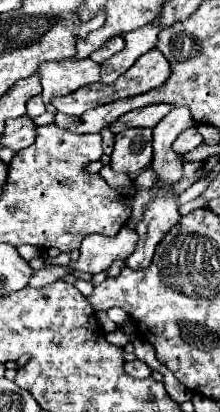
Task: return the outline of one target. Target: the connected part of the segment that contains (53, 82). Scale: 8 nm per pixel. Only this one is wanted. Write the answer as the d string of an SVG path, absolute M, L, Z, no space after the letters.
M81 59L81 61L51 61L39 67L41 73L41 85L43 85L43 103L49 113L57 113L51 105L53 97L59 95L69 95L73 89L79 89L81 85L87 83L97 83L101 79L99 75L101 65L97 65L91 59Z

